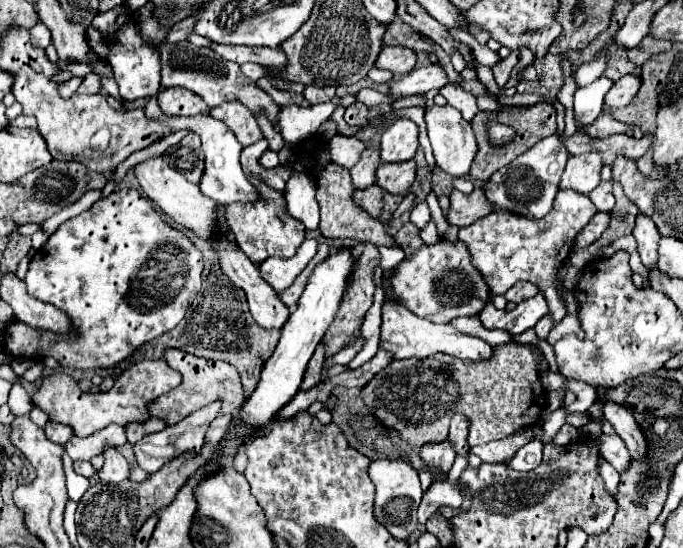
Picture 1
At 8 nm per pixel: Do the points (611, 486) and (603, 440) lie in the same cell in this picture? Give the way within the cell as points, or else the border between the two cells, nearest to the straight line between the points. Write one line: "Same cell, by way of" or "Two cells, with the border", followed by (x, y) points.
Two cells, with the border (600, 456), (603, 456), (620, 474)

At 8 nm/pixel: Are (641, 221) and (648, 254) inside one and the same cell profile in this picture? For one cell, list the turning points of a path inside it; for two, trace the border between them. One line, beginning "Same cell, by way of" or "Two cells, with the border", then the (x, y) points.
Same cell, by way of (649, 236)

